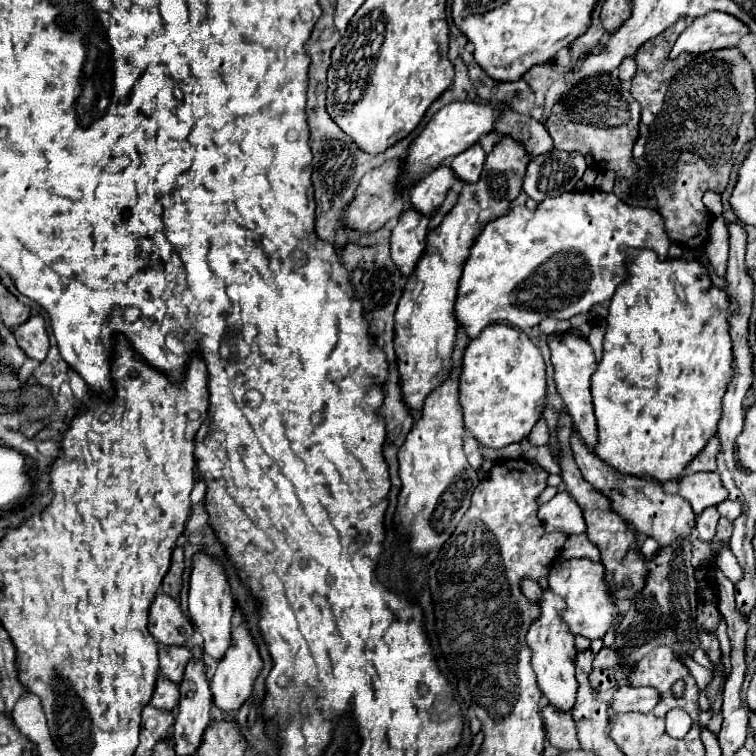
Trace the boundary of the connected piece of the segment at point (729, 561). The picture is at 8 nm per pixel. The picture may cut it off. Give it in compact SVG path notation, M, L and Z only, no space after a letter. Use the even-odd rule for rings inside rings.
M729 546L723 548L723 552L719 552L719 556L717 556L717 566L719 566L719 570L721 570L733 584L737 584L737 580L743 578L743 570L741 570L741 566L737 564L737 560L735 560L733 552L729 550Z

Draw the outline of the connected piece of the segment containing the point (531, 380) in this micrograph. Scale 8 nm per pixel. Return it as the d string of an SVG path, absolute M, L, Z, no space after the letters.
M489 324L469 342L463 356L459 402L467 432L471 432L481 446L497 450L527 438L543 416L545 396L545 362L527 334L509 324Z

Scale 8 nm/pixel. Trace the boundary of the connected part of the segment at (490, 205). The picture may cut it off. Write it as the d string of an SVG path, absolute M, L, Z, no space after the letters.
M503 138L487 156L479 182L463 186L455 208L445 216L437 230L429 232L427 236L427 248L415 272L409 276L395 312L395 354L401 374L401 390L405 402L413 410L421 410L431 390L435 390L449 376L459 326L453 308L457 300L459 276L463 274L463 262L467 260L469 250L483 226L509 212L511 200L515 200L521 192L527 164L529 158L525 148L515 144L515 140Z

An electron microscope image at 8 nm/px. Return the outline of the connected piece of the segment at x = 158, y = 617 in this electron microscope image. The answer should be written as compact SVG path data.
M159 594L149 610L149 632L163 646L183 646L195 628L175 598Z

